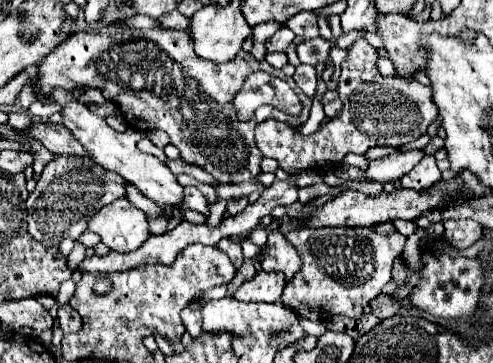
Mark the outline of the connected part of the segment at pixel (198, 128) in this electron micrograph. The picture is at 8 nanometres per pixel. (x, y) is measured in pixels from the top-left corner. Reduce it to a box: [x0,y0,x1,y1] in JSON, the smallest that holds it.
[36,20,312,184]

